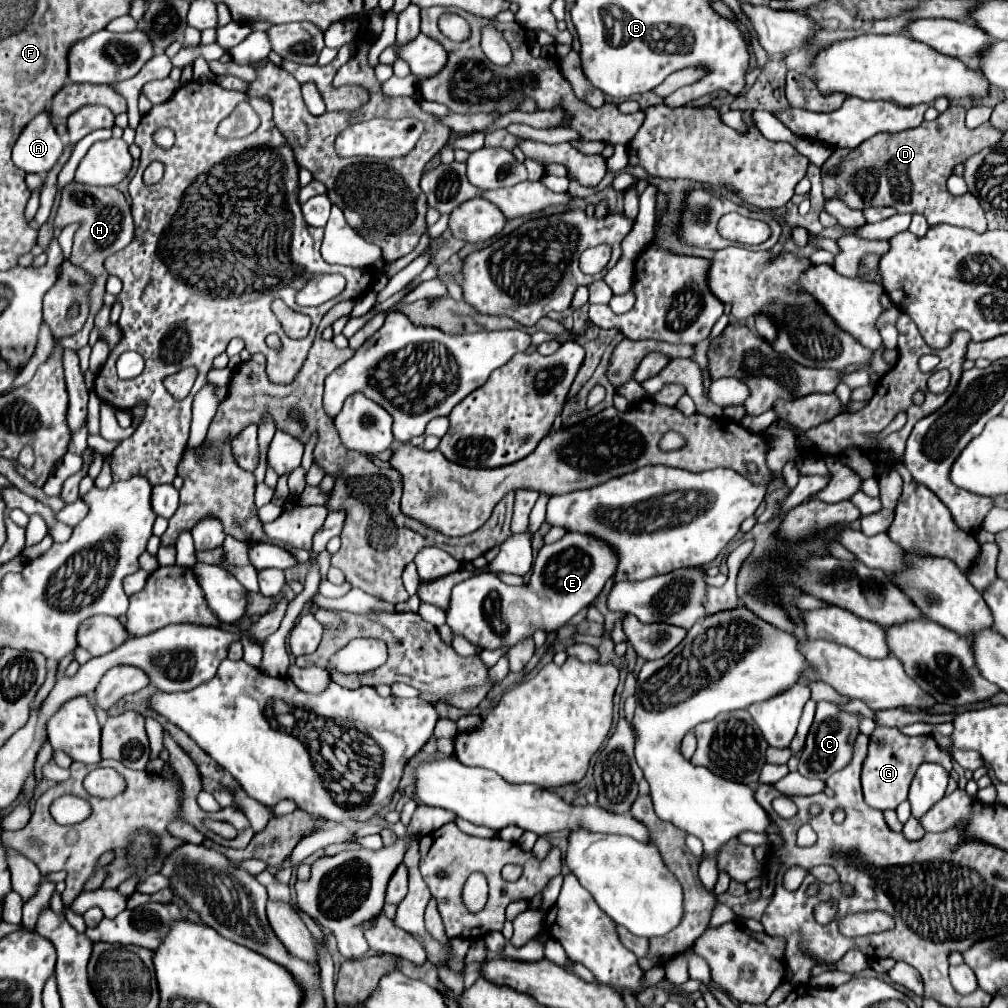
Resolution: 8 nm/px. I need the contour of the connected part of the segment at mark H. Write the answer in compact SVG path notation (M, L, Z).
M69 182L61 188L61 202L57 208L57 216L55 216L55 226L57 228L65 228L67 224L79 224L77 232L75 232L75 240L73 240L73 252L71 252L71 262L79 268L83 268L87 274L93 276L93 286L89 290L89 318L85 322L85 326L73 334L67 336L63 340L59 340L57 344L61 348L73 348L79 350L81 346L85 346L89 342L89 332L93 328L93 318L97 314L97 310L103 304L103 294L105 294L105 280L107 280L107 270L103 268L103 262L107 256L123 250L131 240L133 240L133 218L131 218L131 208L125 200L125 196L113 188L113 186L87 186L87 184L79 184L79 182Z

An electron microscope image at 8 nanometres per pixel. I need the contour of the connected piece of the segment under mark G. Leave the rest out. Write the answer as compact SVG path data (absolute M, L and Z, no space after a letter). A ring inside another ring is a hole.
M875 728L861 774L865 802L877 810L897 808L903 800L907 800L915 770L923 762L941 762L945 770L953 768L951 758L937 746L931 736L905 736L897 728Z

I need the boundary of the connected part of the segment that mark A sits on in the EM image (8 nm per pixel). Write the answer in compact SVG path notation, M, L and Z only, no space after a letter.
M49 108L37 114L13 146L13 162L25 172L45 174L55 166L63 152L63 142L55 132L55 124L49 118Z

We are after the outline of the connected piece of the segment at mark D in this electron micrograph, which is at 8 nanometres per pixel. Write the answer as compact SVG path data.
M949 106L937 120L933 122L923 122L919 128L911 128L899 134L877 134L869 140L865 140L861 146L853 150L843 150L837 148L833 154L827 158L827 162L821 168L821 178L823 178L823 196L829 198L839 198L843 200L849 208L853 210L865 210L867 206L879 206L877 202L895 202L897 212L905 214L923 214L929 222L929 226L937 224L951 224L951 226L961 226L961 228L971 228L975 232L985 232L987 230L987 220L981 204L973 194L963 194L963 196L953 196L947 192L947 178L953 174L953 168L961 162L965 162L969 156L981 152L983 148L991 148L999 142L1001 132L993 130L989 122L977 126L977 128L967 128L965 126L965 108L963 106Z

